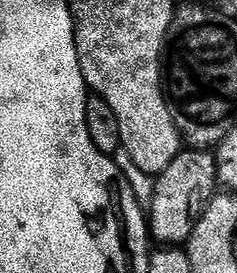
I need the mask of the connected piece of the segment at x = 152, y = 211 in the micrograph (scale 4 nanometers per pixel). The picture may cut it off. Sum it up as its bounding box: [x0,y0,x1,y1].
[146,148,217,247]

